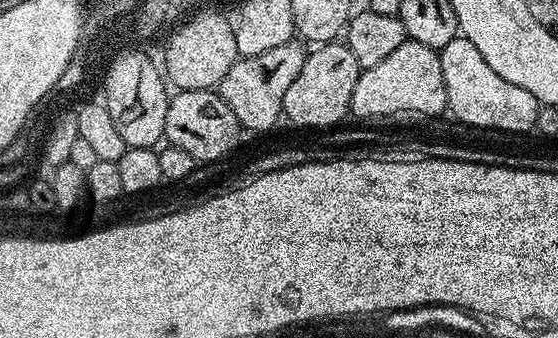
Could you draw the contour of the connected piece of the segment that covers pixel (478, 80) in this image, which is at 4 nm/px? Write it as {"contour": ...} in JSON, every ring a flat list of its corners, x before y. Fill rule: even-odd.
{"contour":[[453,38,442,51,442,71,444,72,444,88,446,89,446,104,449,113,455,114,466,126,483,126,486,130,511,130,518,134,521,130,533,131,537,124,537,114,540,103,532,92,519,88,495,72,476,52,476,44,467,38]]}

